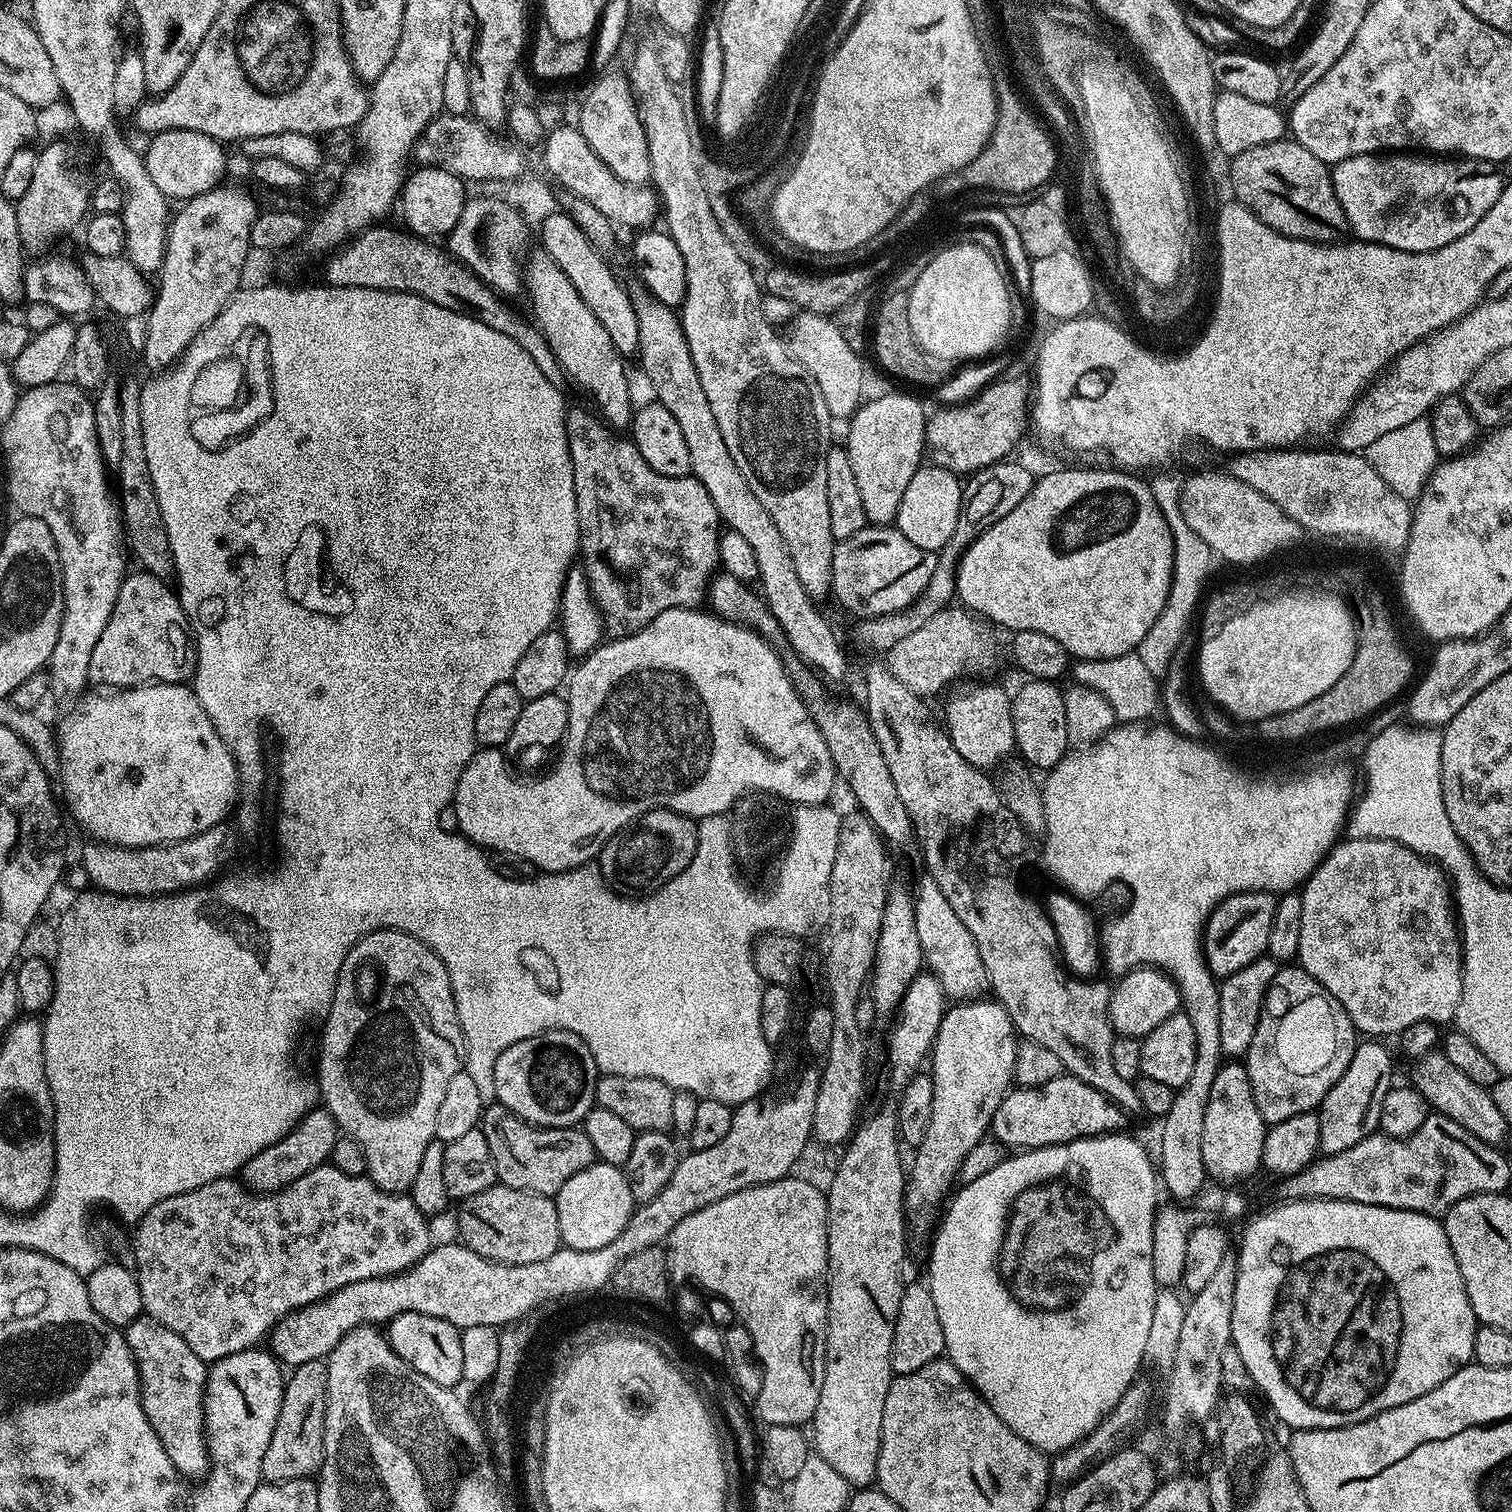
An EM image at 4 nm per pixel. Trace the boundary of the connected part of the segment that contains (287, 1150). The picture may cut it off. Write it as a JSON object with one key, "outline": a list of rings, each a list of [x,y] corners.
{"outline":[[[317,1106],[311,1108],[278,1142],[265,1144],[254,1158],[250,1158],[240,1167],[239,1179],[254,1192],[277,1192],[310,1174],[310,1170],[320,1168],[332,1159],[334,1144],[338,1139],[336,1119],[328,1113],[327,1108]]]}

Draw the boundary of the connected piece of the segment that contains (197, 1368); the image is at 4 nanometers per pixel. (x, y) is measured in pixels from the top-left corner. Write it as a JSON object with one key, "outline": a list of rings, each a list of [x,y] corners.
{"outline":[[[147,1314],[123,1329],[123,1334],[140,1371],[142,1408],[150,1426],[154,1426],[154,1434],[158,1434],[167,1455],[187,1479],[203,1481],[212,1469],[208,1438],[204,1435],[204,1391],[208,1386],[209,1365],[174,1330],[166,1330],[162,1322]]]}

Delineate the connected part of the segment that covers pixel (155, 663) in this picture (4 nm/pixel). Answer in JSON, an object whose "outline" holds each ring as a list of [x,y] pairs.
{"outline":[[[143,570],[135,571],[136,572],[129,571],[127,575],[125,575],[122,586],[118,590],[118,602],[114,602],[114,614],[110,614],[110,622],[106,622],[106,630],[102,630],[102,638],[98,638],[97,644],[94,645],[94,654],[90,658],[89,681],[91,681],[93,685],[103,686],[108,690],[134,688],[142,684],[150,684],[153,682],[159,682],[161,684],[183,684],[191,681],[196,670],[196,650],[193,637],[190,635],[188,616],[182,610],[179,595],[177,595],[173,589],[171,592],[171,590],[168,589],[169,585],[165,583],[165,581],[157,578],[154,574]]]}

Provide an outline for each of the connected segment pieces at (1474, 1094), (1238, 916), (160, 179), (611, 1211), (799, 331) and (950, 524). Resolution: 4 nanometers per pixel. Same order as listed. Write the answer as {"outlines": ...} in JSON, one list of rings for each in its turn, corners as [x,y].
{"outlines":[[[[1440,1050],[1431,1051],[1411,1066],[1411,1087],[1422,1094],[1433,1113],[1458,1122],[1458,1126],[1470,1130],[1474,1138],[1482,1138],[1482,1142],[1493,1146],[1503,1145],[1503,1140],[1510,1132],[1510,1126],[1506,1118],[1502,1118],[1498,1106],[1494,1106],[1494,1098],[1489,1089],[1478,1086],[1478,1082],[1470,1082],[1470,1078],[1466,1078],[1466,1074],[1461,1074]]],[[[1239,892],[1226,898],[1208,916],[1203,928],[1204,960],[1213,977],[1223,978],[1250,966],[1268,951],[1270,922],[1274,922],[1277,897],[1271,892]]],[[[166,130],[155,133],[149,140],[152,141],[148,149],[142,152],[144,165],[154,186],[158,186],[169,201],[187,202],[225,183],[228,160],[224,157],[225,145],[221,141],[200,134],[198,130]]],[[[593,1162],[586,1170],[574,1174],[554,1197],[558,1210],[558,1230],[565,1248],[576,1250],[602,1250],[630,1222],[634,1201],[630,1182],[624,1177],[623,1167]]],[[[801,311],[790,325],[792,333],[786,336],[786,347],[818,382],[822,398],[826,398],[826,410],[837,421],[847,421],[856,413],[862,403],[860,391],[864,388],[864,364],[861,353],[850,350],[850,342],[842,338],[838,326],[828,316],[819,316],[816,312]]],[[[921,466],[914,478],[910,478],[906,494],[902,494],[902,506],[898,506],[894,527],[906,534],[906,538],[910,538],[914,546],[922,546],[922,550],[939,553],[940,548],[946,546],[946,542],[950,542],[954,526],[958,526],[963,497],[962,480],[957,473],[935,466]]]]}

